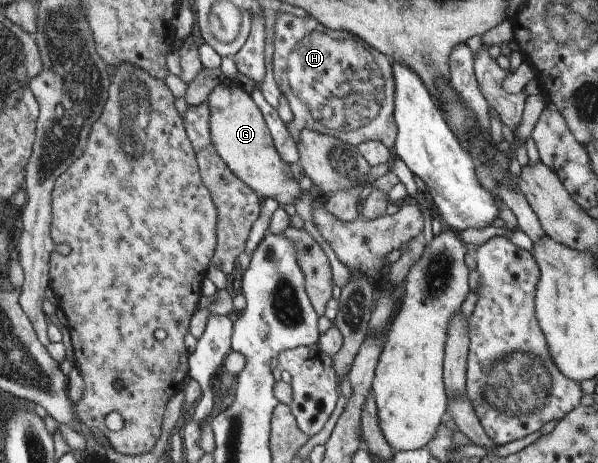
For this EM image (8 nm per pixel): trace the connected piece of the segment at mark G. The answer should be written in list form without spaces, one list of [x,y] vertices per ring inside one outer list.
[[[224,78],[211,91],[206,101],[211,110],[211,142],[225,166],[263,200],[273,198],[281,207],[284,204],[295,204],[303,188],[293,176],[290,164],[275,149],[267,122],[250,94],[237,82]]]

